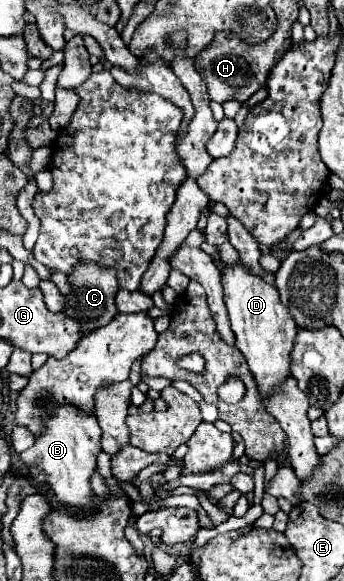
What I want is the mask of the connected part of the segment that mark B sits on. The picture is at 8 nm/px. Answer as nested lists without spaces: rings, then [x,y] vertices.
[[[61,404],[43,420],[43,426],[45,430],[39,434],[35,444],[21,454],[21,462],[27,466],[29,476],[33,476],[35,482],[49,484],[59,502],[89,510],[93,502],[89,476],[95,472],[95,458],[101,452],[101,428],[97,418],[73,404]]]

